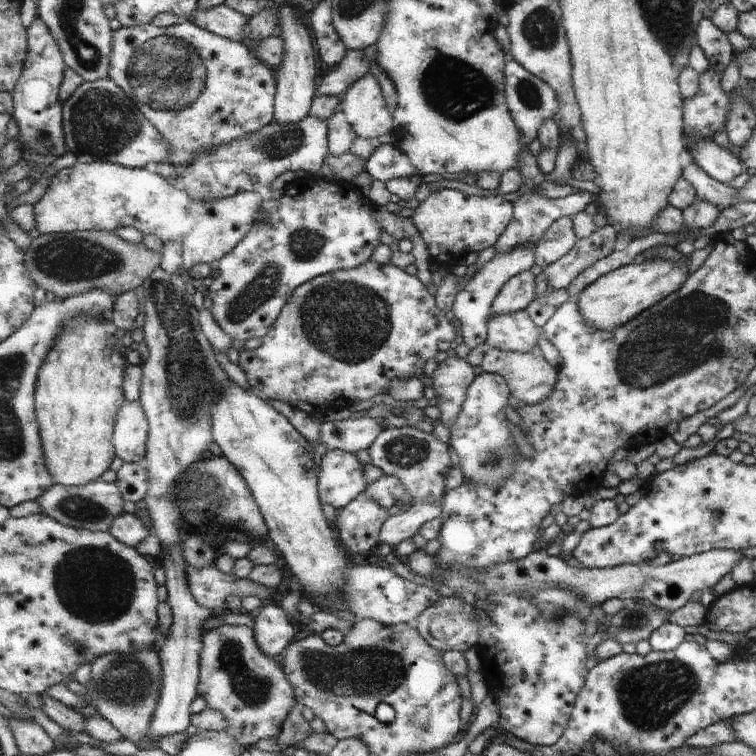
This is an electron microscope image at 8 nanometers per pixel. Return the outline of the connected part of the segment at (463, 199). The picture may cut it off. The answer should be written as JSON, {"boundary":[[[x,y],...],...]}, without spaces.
{"boundary":[[[444,188],[432,192],[411,217],[430,252],[431,263],[437,268],[459,272],[481,250],[494,246],[511,220],[511,204],[503,198],[481,198],[481,191],[467,195],[461,190]]]}

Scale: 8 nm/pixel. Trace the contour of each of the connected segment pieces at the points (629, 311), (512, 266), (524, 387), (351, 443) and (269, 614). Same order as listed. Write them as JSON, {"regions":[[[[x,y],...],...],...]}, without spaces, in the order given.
{"regions":[[[[653,259],[623,265],[601,275],[574,298],[581,320],[597,331],[614,331],[681,287],[686,280],[687,263],[688,260],[673,263],[663,259]]],[[[511,247],[502,255],[495,255],[484,264],[482,269],[473,276],[466,284],[466,288],[457,295],[451,316],[459,323],[459,336],[469,348],[477,348],[487,342],[487,320],[491,316],[492,303],[499,294],[501,287],[508,282],[512,276],[523,271],[529,271],[535,264],[535,257],[531,247]]],[[[538,346],[525,352],[487,348],[478,370],[501,375],[508,384],[509,394],[515,396],[518,402],[530,405],[540,403],[545,397],[548,398],[556,381],[556,368],[543,359]]],[[[358,417],[340,423],[329,421],[322,424],[320,442],[329,451],[341,449],[355,454],[359,450],[368,450],[385,429],[377,417]]],[[[272,601],[267,602],[254,617],[254,635],[259,648],[269,658],[275,658],[289,646],[295,637],[295,627],[288,614]]]]}

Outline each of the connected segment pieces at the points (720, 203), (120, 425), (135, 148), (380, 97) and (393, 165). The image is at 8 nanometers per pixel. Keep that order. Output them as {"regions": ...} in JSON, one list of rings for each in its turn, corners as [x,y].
{"regions":[[[[690,163],[681,169],[681,177],[694,188],[697,199],[707,200],[720,211],[733,205],[732,202],[736,199],[736,189],[713,180],[695,163]]],[[[126,401],[116,418],[113,439],[116,456],[126,463],[144,462],[149,427],[146,412],[140,401]]],[[[109,77],[96,80],[95,82],[85,81],[68,101],[62,103],[62,107],[65,148],[72,152],[76,156],[77,160],[84,163],[109,160],[113,163],[125,165],[126,167],[131,167],[134,169],[149,168],[157,162],[167,162],[173,166],[173,164],[170,162],[170,144],[169,141],[164,137],[164,134],[149,120],[148,116],[145,116],[145,113],[137,106],[137,103],[133,99],[129,98],[128,94]]],[[[371,72],[344,92],[339,108],[346,112],[349,124],[359,137],[377,139],[393,128],[394,116],[387,108],[384,90]]],[[[390,143],[382,144],[377,152],[366,160],[364,169],[373,180],[387,181],[394,178],[423,176],[420,170],[415,168],[411,157]]]]}

